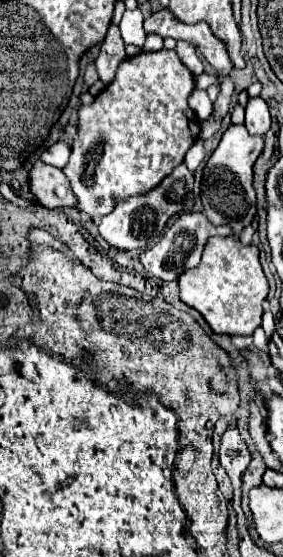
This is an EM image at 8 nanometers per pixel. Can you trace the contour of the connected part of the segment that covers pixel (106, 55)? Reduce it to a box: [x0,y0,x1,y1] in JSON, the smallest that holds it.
[96,25,126,85]

